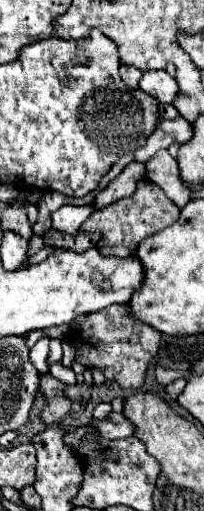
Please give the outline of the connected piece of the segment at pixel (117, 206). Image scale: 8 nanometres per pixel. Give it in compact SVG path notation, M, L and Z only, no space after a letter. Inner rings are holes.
M141 179L131 197L119 199L107 207L93 211L91 217L81 225L79 231L81 233L101 231L101 241L97 241L95 247L99 249L99 253L103 257L127 257L137 251L139 243L145 237L157 233L159 229L173 225L173 221L177 221L177 217L179 217L179 207L163 193L163 189L155 183L151 183L149 179Z

